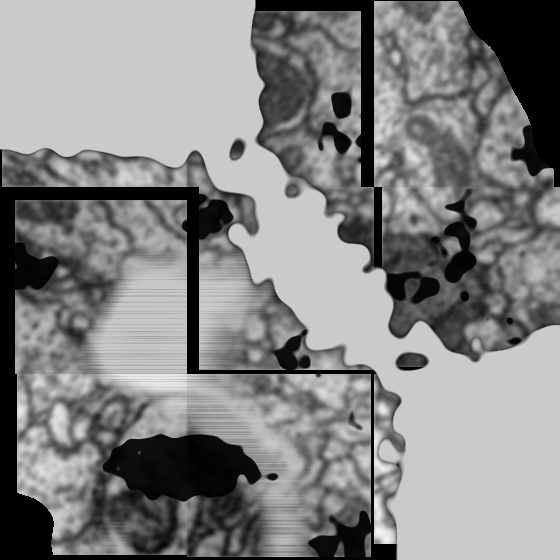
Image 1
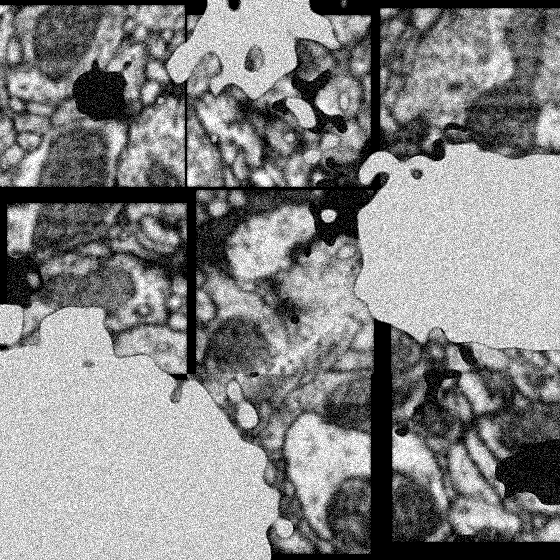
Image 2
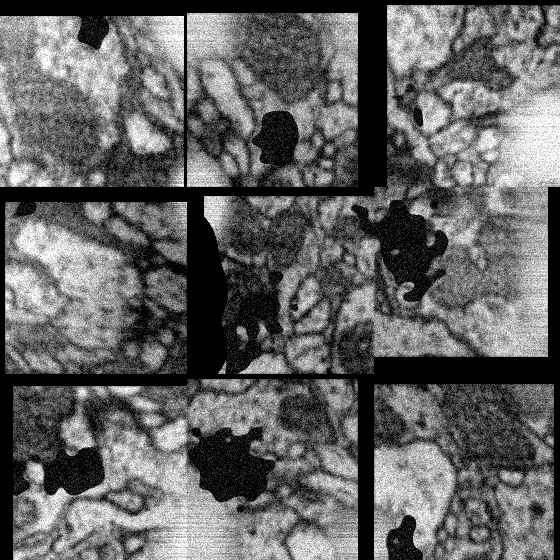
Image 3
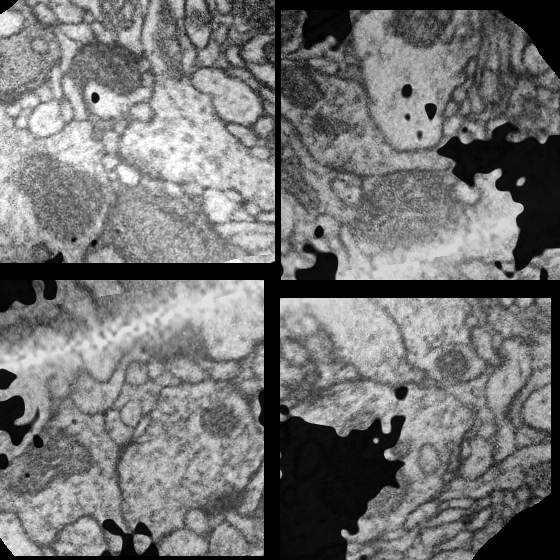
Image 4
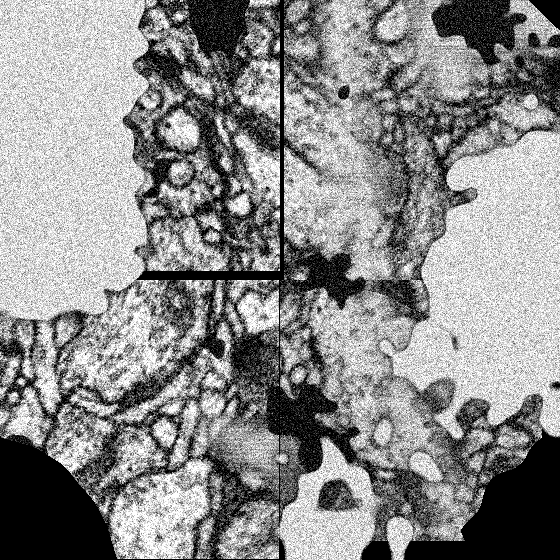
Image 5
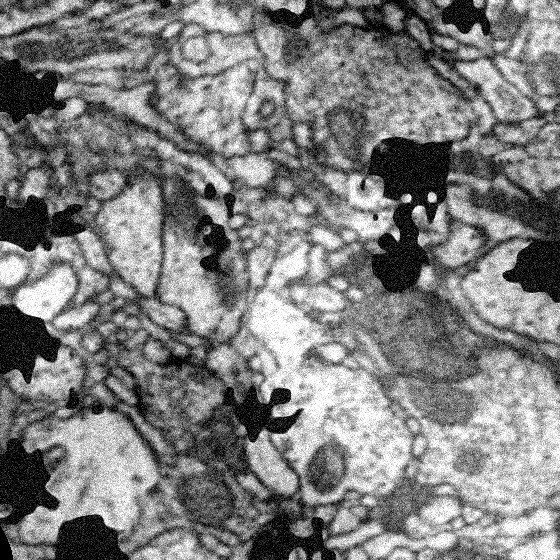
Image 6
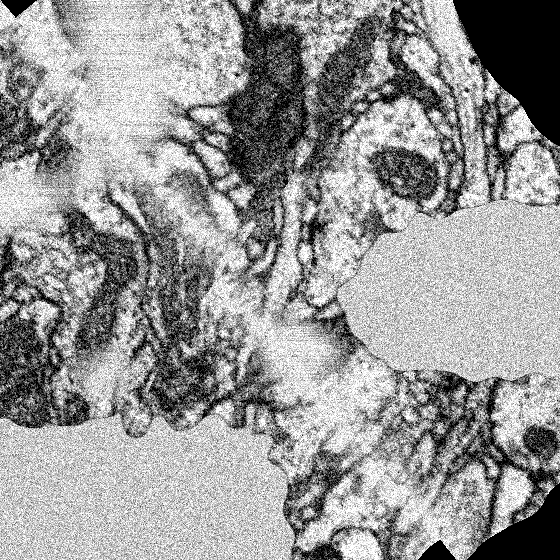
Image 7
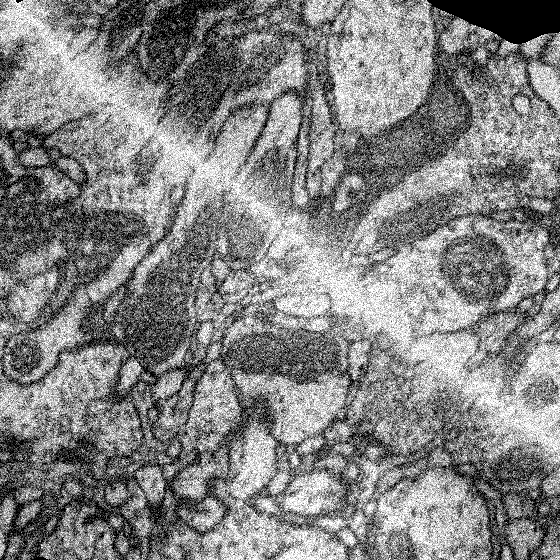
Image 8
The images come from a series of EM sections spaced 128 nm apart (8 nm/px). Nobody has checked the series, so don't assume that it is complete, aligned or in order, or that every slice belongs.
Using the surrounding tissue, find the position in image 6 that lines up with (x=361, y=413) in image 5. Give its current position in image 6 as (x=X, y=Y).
(x=348, y=421)

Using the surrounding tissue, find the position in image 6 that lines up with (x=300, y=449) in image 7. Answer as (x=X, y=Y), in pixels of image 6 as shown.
(x=124, y=247)

